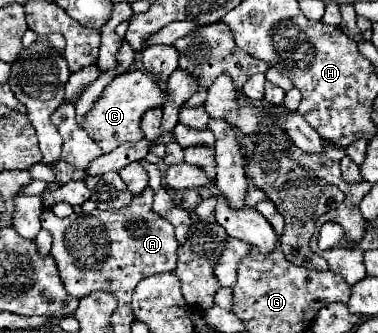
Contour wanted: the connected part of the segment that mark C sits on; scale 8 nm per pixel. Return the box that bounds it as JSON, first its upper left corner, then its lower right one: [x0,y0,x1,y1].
[83,70,167,152]

